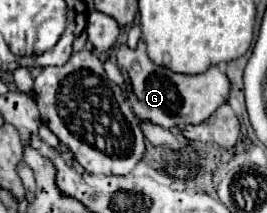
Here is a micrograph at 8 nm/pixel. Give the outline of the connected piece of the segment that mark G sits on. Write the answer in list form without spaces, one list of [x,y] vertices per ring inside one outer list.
[[[139,41],[137,49],[129,49],[123,45],[117,51],[119,69],[129,77],[131,83],[131,107],[139,119],[153,121],[165,129],[185,125],[197,125],[205,121],[219,105],[227,101],[229,95],[229,79],[219,67],[209,67],[205,73],[199,75],[179,75],[165,67],[155,65],[145,51],[145,43]]]

